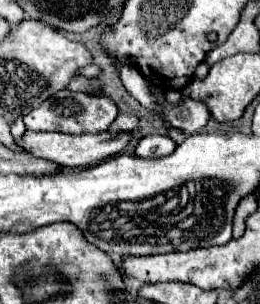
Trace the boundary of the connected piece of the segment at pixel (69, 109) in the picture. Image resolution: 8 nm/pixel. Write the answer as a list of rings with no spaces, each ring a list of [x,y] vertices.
[[[62,89],[56,95],[62,95],[62,97],[46,99],[40,107],[32,109],[30,115],[24,117],[24,125],[30,131],[60,131],[60,133],[72,133],[72,135],[100,133],[100,131],[106,131],[118,115],[118,107],[116,107],[114,99],[108,95],[72,93],[68,89]]]

